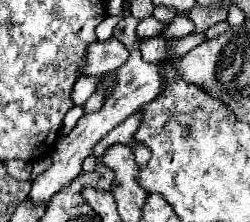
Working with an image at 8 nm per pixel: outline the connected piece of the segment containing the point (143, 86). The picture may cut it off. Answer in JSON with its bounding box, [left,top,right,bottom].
[28,16,166,206]

